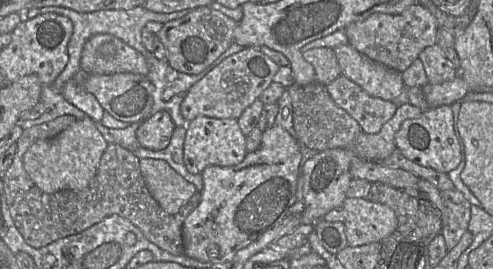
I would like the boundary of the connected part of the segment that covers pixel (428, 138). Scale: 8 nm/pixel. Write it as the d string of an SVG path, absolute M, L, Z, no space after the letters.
M440 105L422 109L416 118L405 120L395 136L396 148L409 160L448 173L461 161L461 146L455 133L451 105Z

